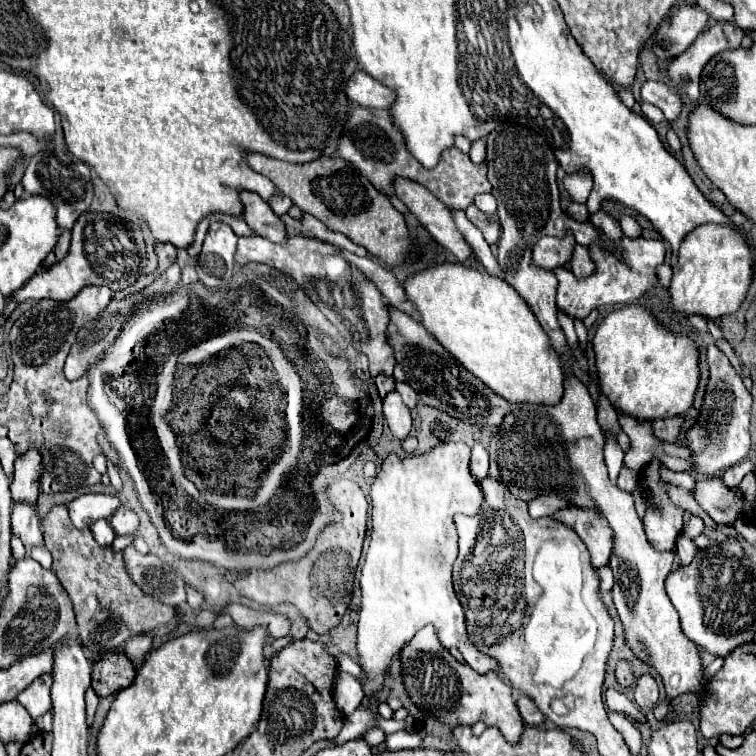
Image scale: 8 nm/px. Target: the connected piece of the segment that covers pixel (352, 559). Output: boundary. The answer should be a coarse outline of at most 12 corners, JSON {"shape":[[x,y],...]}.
{"shape":[[352,480],[328,494],[344,520],[296,562],[234,582],[244,598],[296,606],[316,634],[350,608],[368,522]]}

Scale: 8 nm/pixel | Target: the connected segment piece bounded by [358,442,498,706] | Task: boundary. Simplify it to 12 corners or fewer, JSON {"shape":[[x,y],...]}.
{"shape":[[470,446],[390,452],[374,478],[358,654],[376,702],[426,622],[480,674],[452,586]]}

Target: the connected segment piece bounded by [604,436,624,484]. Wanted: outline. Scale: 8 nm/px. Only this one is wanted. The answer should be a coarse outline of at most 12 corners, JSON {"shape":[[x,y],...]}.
{"shape":[[606,436],[604,458],[616,484],[624,452]]}

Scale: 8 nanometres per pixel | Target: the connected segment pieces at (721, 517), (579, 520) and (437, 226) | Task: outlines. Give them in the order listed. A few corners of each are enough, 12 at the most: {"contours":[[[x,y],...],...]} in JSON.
{"contours":[[[700,478],[688,494],[716,524],[730,526],[740,502],[718,480]],[[564,508],[554,520],[584,540],[592,566],[608,564],[614,534],[594,510]],[[394,178],[396,196],[438,244],[462,262],[474,256],[448,206],[428,188]]]}

